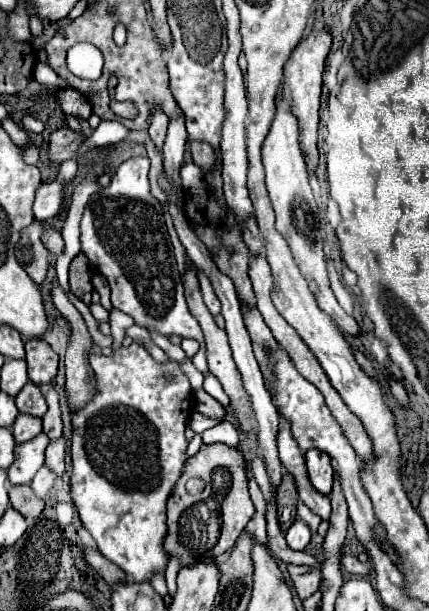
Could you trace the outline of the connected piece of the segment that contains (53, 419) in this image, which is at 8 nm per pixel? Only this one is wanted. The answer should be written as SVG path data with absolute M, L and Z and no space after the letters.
M50 387L48 395L48 413L42 417L44 421L44 433L50 437L50 441L62 437L62 419L60 419L60 407L58 407L58 393L54 387Z

